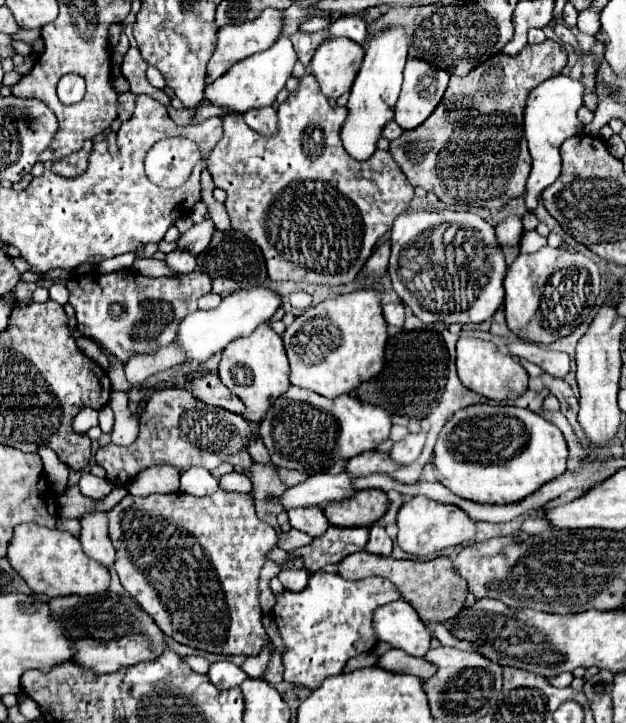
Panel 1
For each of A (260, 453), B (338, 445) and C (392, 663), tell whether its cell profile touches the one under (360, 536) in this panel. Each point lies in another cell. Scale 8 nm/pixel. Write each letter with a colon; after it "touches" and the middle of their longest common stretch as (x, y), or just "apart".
A: apart
B: apart
C: apart

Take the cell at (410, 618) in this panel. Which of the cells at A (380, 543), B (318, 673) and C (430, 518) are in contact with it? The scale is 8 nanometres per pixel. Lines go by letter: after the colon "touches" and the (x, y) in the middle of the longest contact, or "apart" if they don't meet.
A: apart
B: touches (373, 614)
C: apart

